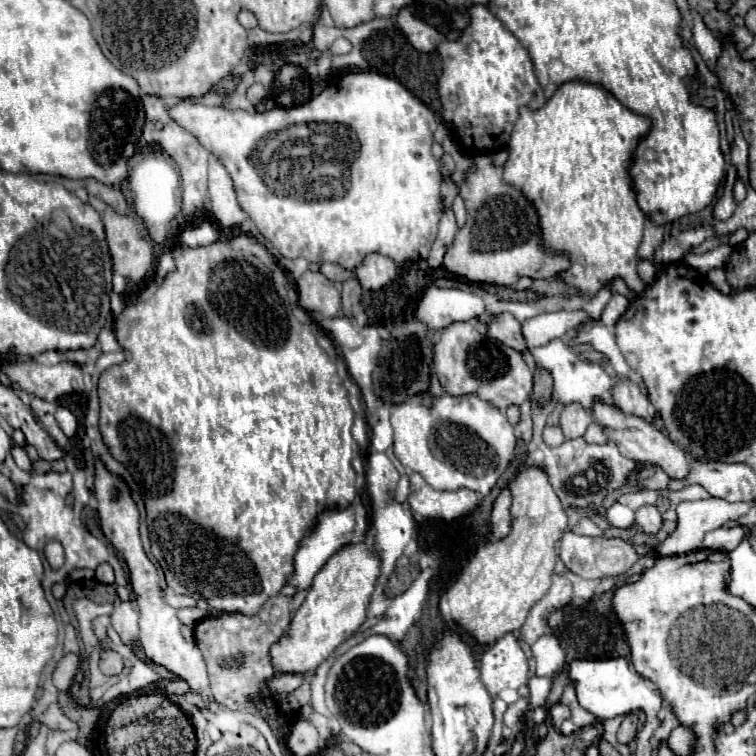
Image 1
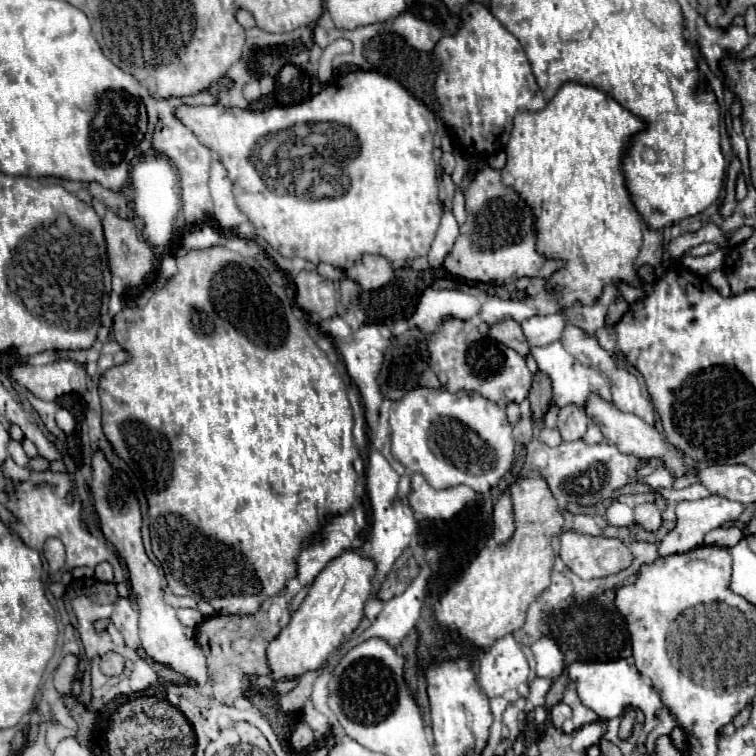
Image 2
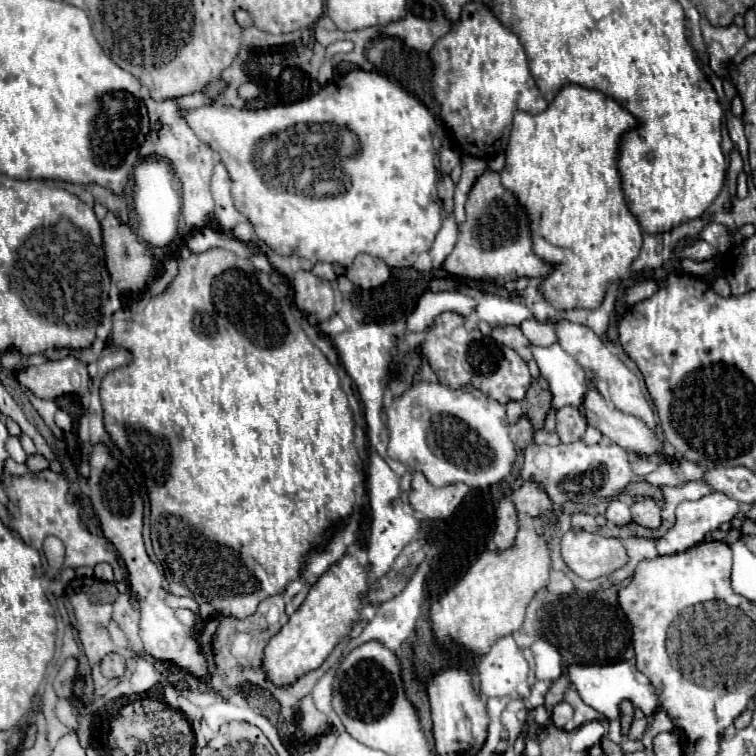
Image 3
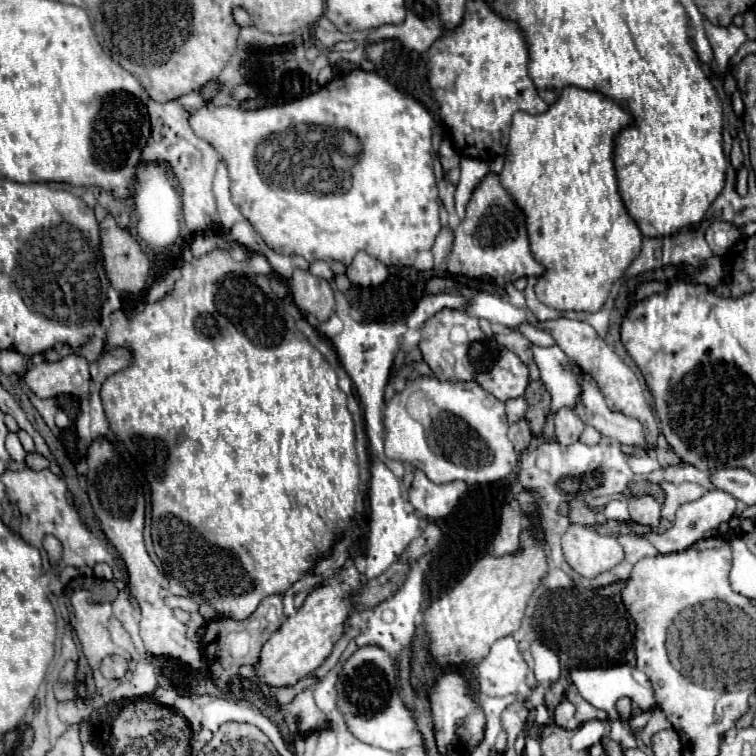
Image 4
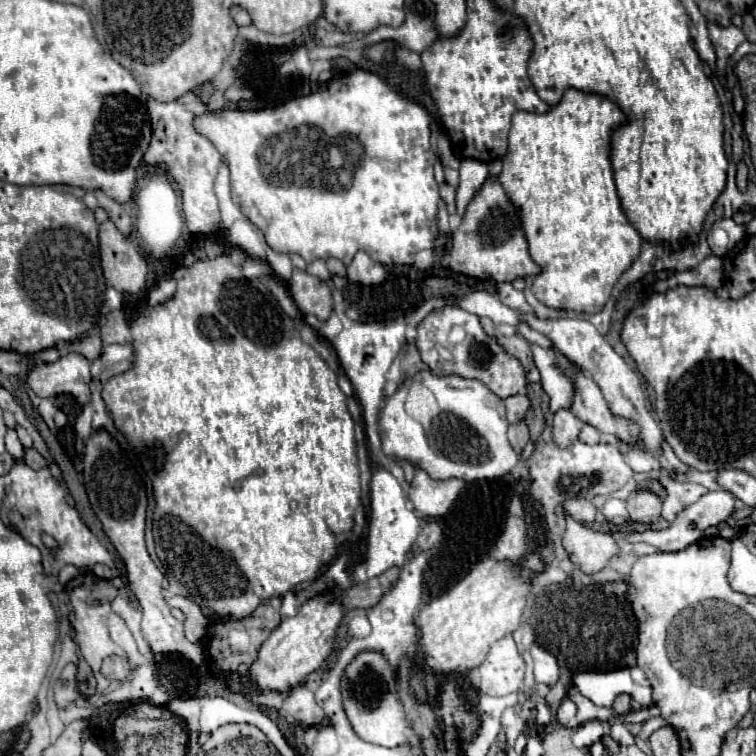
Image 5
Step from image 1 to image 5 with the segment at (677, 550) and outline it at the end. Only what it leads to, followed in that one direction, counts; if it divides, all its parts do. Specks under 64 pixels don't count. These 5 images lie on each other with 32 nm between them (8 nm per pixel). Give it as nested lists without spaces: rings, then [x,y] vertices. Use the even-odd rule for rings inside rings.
[[[718,490],[718,492],[706,492],[698,502],[694,502],[692,506],[688,506],[686,510],[682,510],[676,520],[666,528],[666,530],[644,530],[644,532],[618,532],[618,538],[624,538],[628,542],[646,542],[656,546],[662,552],[678,552],[684,550],[686,546],[694,544],[696,540],[702,538],[702,532],[710,526],[716,526],[720,522],[724,522],[730,512],[734,510],[734,496],[726,490]]]

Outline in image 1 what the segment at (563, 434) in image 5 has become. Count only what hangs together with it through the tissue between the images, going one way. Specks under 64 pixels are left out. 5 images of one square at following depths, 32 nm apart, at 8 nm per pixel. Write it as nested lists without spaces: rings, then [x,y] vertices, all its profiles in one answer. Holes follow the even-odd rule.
[[[580,404],[564,406],[564,410],[560,414],[560,422],[558,422],[558,426],[562,428],[562,432],[568,440],[584,436],[586,428],[590,424],[592,424],[592,414],[588,410],[584,410]]]

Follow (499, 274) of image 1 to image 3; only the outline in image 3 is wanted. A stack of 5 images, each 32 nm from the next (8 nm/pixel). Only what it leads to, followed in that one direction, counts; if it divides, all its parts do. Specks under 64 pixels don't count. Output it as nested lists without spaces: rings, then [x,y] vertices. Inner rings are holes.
[[[484,172],[470,190],[466,220],[458,226],[458,240],[452,254],[446,258],[444,268],[456,276],[494,280],[500,286],[506,286],[522,276],[544,278],[552,270],[532,252],[528,214],[514,194],[500,184],[498,172]]]

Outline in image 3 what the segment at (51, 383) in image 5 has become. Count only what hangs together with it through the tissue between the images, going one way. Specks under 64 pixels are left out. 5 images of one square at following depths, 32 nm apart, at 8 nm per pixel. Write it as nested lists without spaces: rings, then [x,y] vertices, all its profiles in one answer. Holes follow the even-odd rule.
[[[66,356],[56,362],[28,366],[26,370],[18,372],[18,382],[32,390],[38,398],[54,400],[62,394],[86,394],[90,376],[86,362]]]

